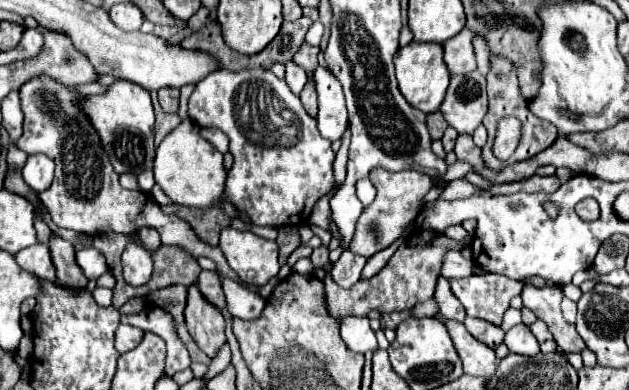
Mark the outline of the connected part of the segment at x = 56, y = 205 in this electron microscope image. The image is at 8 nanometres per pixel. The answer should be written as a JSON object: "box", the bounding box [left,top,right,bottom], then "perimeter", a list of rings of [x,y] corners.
{"box":[16,77,258,293],"perimeter":[[[48,77],[32,79],[20,87],[20,103],[24,113],[24,135],[16,141],[16,145],[26,153],[44,153],[56,163],[56,179],[50,189],[40,193],[40,201],[48,209],[54,225],[64,229],[74,229],[86,235],[100,233],[136,233],[140,227],[156,227],[164,245],[176,245],[186,249],[194,257],[210,257],[218,273],[224,277],[242,283],[248,291],[258,293],[258,287],[252,283],[244,283],[228,265],[220,247],[212,247],[198,239],[190,223],[180,219],[178,215],[162,213],[156,201],[148,201],[148,195],[142,191],[130,191],[120,187],[118,173],[114,173],[94,129],[90,129],[90,121],[78,113],[76,99],[78,93],[70,93],[64,85],[50,81]]]}

